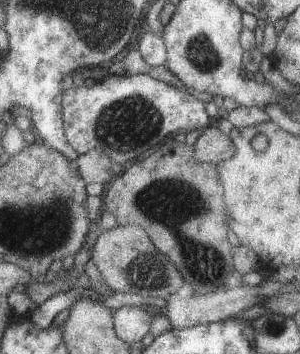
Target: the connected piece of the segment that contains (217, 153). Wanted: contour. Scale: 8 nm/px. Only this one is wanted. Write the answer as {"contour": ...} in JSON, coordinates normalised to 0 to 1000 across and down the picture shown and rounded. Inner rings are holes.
{"contour":[[[717,345],[673,362],[643,412],[647,455],[663,460],[730,460],[770,449],[783,415],[763,384],[730,367]]]}

